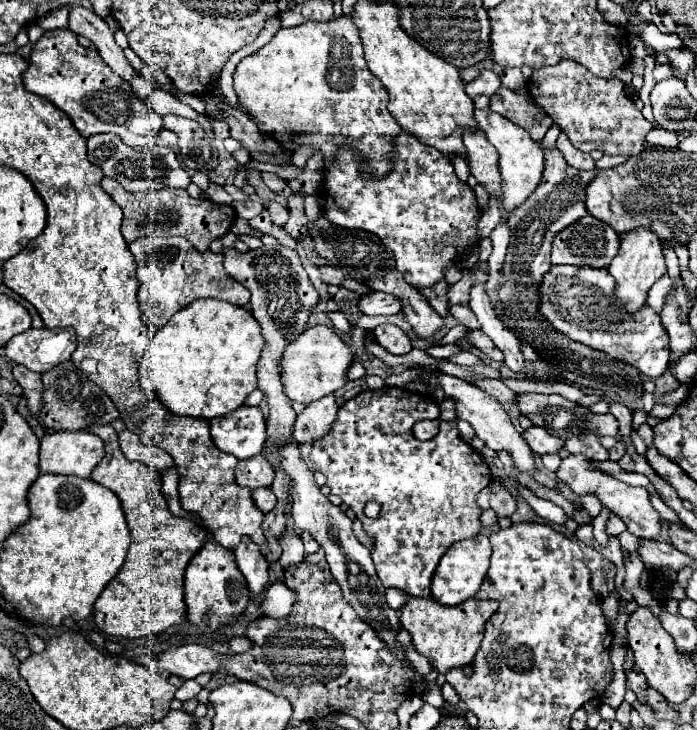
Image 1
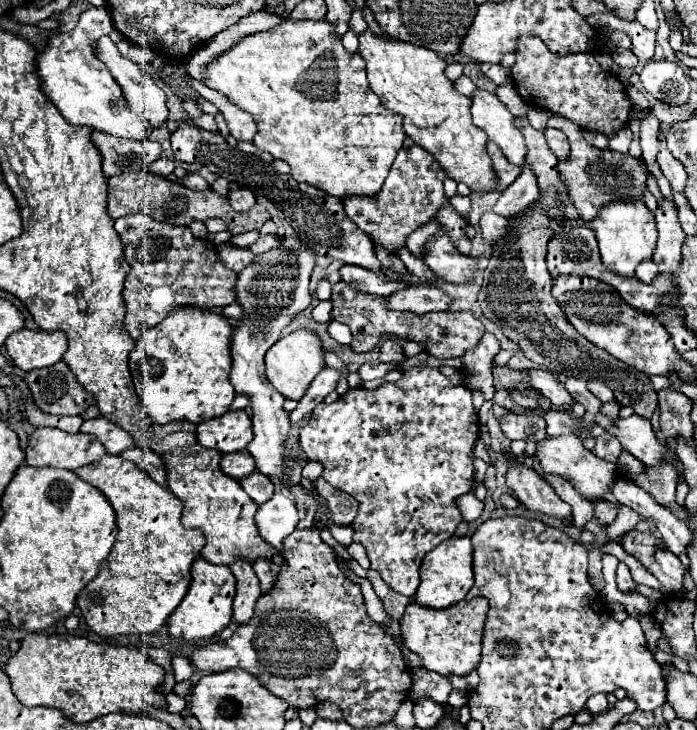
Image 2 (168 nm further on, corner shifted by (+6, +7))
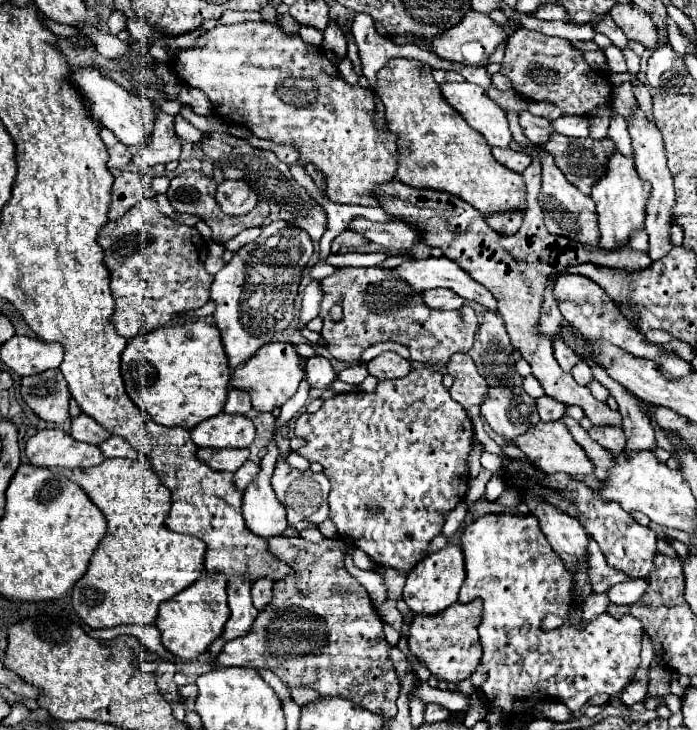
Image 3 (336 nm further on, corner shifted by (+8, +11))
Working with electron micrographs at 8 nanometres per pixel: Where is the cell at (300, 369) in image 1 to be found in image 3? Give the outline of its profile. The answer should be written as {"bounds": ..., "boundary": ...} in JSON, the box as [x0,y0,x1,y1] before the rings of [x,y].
{"bounds":[229,343,303,413],"boundary":[[[267,343],[251,359],[247,359],[243,365],[239,365],[233,371],[229,387],[247,393],[251,397],[251,405],[257,413],[273,411],[275,407],[281,407],[289,397],[295,395],[299,381],[303,377],[299,363],[301,363],[301,357],[295,353],[293,345],[289,345],[289,343]]]}

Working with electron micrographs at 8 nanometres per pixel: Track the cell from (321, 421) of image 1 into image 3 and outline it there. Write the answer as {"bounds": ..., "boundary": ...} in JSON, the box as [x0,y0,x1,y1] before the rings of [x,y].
{"bounds":[307,357,335,387],"boundary":[[[325,357],[307,359],[307,379],[311,387],[329,387],[335,381],[335,371]]]}

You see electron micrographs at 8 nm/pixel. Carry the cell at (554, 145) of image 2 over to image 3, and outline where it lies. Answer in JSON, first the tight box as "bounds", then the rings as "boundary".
{"bounds":[519,111,553,145],"boundary":[[[521,111],[521,113],[519,113],[519,125],[521,125],[525,137],[527,137],[531,143],[535,143],[535,145],[539,145],[539,141],[545,141],[545,139],[549,137],[549,133],[553,131],[547,119],[535,117],[535,115],[531,115],[529,111]]]}

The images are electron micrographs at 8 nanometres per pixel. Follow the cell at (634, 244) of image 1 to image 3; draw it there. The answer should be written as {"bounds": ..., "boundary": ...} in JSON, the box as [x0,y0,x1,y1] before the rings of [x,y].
{"bounds":[591,151,649,249],"boundary":[[[619,151],[611,153],[607,159],[607,171],[601,175],[599,181],[593,183],[591,199],[595,201],[597,207],[597,217],[599,217],[599,231],[601,231],[601,247],[603,249],[615,249],[623,241],[629,239],[629,233],[635,229],[641,229],[645,223],[645,205],[649,197],[649,185],[643,181],[635,167],[633,161]]]}

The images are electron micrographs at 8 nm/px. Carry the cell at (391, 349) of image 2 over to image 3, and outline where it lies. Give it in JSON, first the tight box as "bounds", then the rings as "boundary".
{"bounds":[367,353,411,381],"boundary":[[[381,353],[373,361],[367,363],[367,371],[377,377],[379,381],[383,379],[401,379],[407,377],[411,371],[411,363],[397,353]]]}

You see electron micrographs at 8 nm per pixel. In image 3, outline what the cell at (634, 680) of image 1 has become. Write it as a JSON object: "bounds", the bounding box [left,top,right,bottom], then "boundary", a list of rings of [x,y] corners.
{"bounds":[459,515,643,713],"boundary":[[[483,515],[471,521],[459,539],[465,559],[465,583],[459,591],[459,603],[483,599],[483,623],[479,627],[483,659],[489,669],[487,681],[481,685],[491,707],[503,707],[511,713],[533,709],[543,699],[557,699],[571,711],[581,709],[593,695],[615,695],[631,681],[639,667],[639,651],[643,627],[639,619],[623,615],[619,619],[603,613],[593,619],[585,629],[581,625],[569,625],[567,619],[561,627],[543,629],[543,619],[553,613],[557,617],[569,617],[573,609],[573,577],[565,569],[559,555],[551,549],[543,537],[539,523],[533,515]]]}

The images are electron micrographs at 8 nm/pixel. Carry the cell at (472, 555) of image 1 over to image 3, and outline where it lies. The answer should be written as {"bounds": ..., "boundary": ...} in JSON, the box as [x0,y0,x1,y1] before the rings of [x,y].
{"bounds":[403,545,463,615],"boundary":[[[447,545],[437,553],[427,555],[423,561],[419,561],[407,575],[405,587],[403,587],[403,601],[413,613],[419,615],[435,615],[443,609],[457,603],[459,585],[463,585],[463,555],[459,553],[457,545]]]}

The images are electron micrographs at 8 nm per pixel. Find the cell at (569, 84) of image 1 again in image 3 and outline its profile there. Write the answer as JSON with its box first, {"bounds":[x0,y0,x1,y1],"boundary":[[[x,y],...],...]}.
{"bounds":[501,27,611,115],"boundary":[[[519,27],[507,39],[501,73],[511,79],[513,89],[529,101],[549,101],[561,107],[567,115],[591,115],[599,105],[609,105],[611,85],[607,77],[593,71],[581,57],[581,51],[571,47],[571,41],[549,37],[537,31]]]}

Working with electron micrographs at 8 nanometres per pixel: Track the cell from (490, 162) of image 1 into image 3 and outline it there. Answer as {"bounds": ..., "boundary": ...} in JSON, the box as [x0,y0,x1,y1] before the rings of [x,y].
{"bounds":[493,147,531,173],"boundary":[[[495,147],[495,149],[493,149],[493,157],[495,157],[501,165],[513,169],[515,173],[523,173],[523,171],[529,167],[529,163],[531,163],[531,157],[529,157],[527,153],[513,151],[513,149],[509,149],[509,147],[507,147],[507,149]]]}

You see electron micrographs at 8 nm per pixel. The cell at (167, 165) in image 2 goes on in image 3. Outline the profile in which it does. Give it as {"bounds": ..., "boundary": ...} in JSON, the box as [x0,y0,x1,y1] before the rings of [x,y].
{"bounds":[133,107,181,169],"boundary":[[[155,107],[157,121],[155,121],[155,131],[151,141],[133,155],[133,163],[139,165],[141,169],[153,167],[157,163],[169,163],[179,159],[181,155],[181,141],[175,133],[173,127],[173,117],[163,113],[159,107]]]}

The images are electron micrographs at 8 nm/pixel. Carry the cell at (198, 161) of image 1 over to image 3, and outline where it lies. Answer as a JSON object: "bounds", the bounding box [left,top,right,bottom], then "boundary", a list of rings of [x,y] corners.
{"bounds":[201,133,327,243],"boundary":[[[213,133],[211,139],[203,139],[201,143],[203,143],[203,153],[221,165],[225,177],[247,181],[247,185],[251,185],[259,193],[261,201],[279,205],[281,219],[307,231],[311,241],[315,241],[315,243],[321,239],[321,235],[325,233],[325,227],[327,227],[327,217],[325,217],[323,207],[313,201],[309,201],[305,205],[307,191],[303,187],[299,187],[299,183],[295,179],[289,179],[289,165],[281,163],[273,151],[255,149],[247,141],[241,141],[229,133]]]}

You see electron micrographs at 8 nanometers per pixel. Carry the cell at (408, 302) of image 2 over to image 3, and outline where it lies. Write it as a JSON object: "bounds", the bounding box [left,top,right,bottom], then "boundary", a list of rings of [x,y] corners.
{"bounds":[423,289,465,309],"boundary":[[[427,289],[423,301],[433,309],[461,309],[465,305],[465,299],[451,289]]]}

